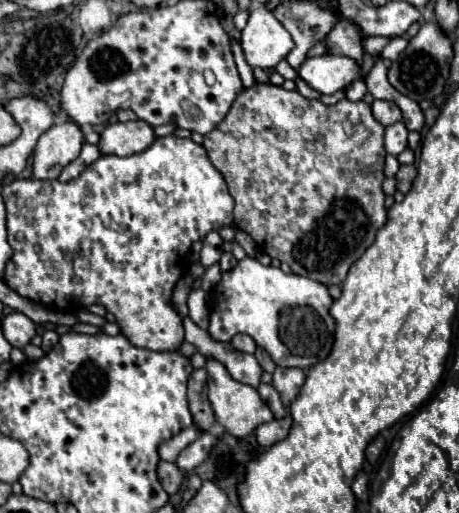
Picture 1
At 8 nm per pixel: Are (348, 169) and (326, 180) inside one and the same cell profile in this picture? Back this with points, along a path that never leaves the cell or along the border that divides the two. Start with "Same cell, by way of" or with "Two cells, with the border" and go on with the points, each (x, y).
Same cell, by way of (340, 181)

